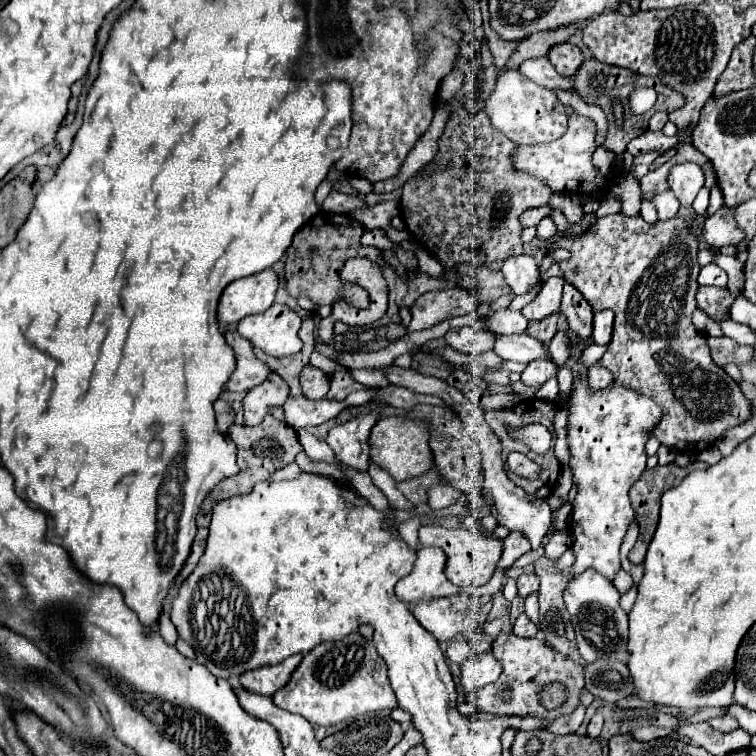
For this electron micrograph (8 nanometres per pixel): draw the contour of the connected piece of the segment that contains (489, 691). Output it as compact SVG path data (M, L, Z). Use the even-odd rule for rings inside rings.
M499 634L497 640L493 642L493 650L495 650L495 656L503 664L503 672L497 682L475 692L477 710L495 712L495 714L511 714L511 716L521 716L521 718L531 716L531 718L539 718L539 720L555 720L559 716L569 716L575 712L575 708L579 706L581 690L583 690L583 666L579 662L573 662L567 656L559 656L559 652L549 648L539 638L519 638L515 634ZM549 682L561 682L569 690L569 700L555 712L547 712L537 700L537 692ZM505 686L509 686L513 690L511 702L497 700L499 692Z

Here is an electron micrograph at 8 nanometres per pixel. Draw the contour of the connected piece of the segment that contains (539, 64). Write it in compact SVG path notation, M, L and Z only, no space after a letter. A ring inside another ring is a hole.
M535 58L527 60L519 68L523 76L533 80L535 84L549 88L549 90L573 90L573 80L561 76L549 62L549 58Z

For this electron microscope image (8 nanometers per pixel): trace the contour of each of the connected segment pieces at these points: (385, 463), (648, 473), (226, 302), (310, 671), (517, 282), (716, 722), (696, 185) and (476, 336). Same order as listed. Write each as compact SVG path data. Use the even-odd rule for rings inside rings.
M401 416L379 420L371 430L369 446L371 446L371 462L377 464L381 470L389 472L395 482L421 476L433 466L431 462L433 454L429 448L429 430L427 430L427 424L419 420L403 420Z
M669 466L647 468L643 476L631 486L631 506L639 524L639 540L629 552L633 564L641 564L647 554L647 546L655 534L659 520L659 500L665 490L669 490Z
M273 268L231 282L219 300L219 322L237 324L249 314L265 312L275 298L279 276Z
M351 632L343 640L323 642L307 652L295 668L291 680L273 696L273 704L293 712L317 726L335 726L351 716L377 710L397 708L397 698L389 686L387 666L377 654L371 640L359 632ZM355 668L355 672L353 672Z
M527 254L507 258L501 264L501 272L505 274L505 280L513 288L515 296L527 294L531 288L541 286L541 276L539 276L537 262Z
M723 716L723 718L713 718L711 722L709 722L715 730L719 730L719 732L733 732L733 730L737 730L739 728L739 724L737 724L737 720L733 720L731 716Z
M693 162L677 164L669 174L669 188L675 192L681 206L691 206L703 184L705 184L703 170Z
M463 326L463 328L451 328L445 334L445 342L453 350L477 356L477 354L483 354L493 348L495 334L489 330L475 330L471 326Z

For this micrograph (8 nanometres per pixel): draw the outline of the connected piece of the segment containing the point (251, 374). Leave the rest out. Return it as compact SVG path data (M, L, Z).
M235 328L225 332L225 340L237 354L237 368L235 368L233 376L227 382L227 390L231 390L231 392L247 392L253 386L267 380L267 376L273 370L253 354L253 346L251 346L249 340L239 336L239 332Z

